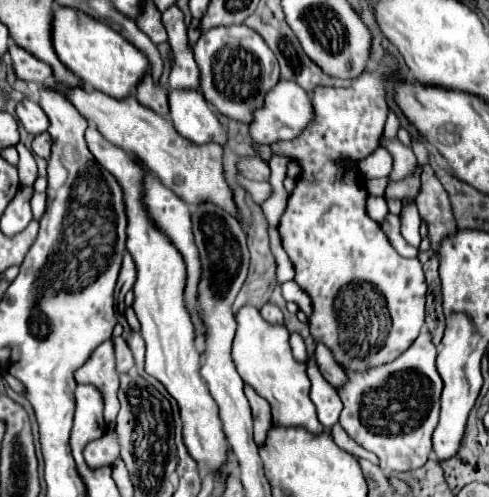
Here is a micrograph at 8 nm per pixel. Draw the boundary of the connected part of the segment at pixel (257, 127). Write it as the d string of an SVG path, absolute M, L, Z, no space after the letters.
M280 80L270 92L266 92L264 106L252 112L252 122L248 124L248 132L252 140L260 144L272 144L276 140L290 140L298 136L298 132L302 132L302 128L306 128L306 122L310 120L312 120L310 96L302 88L298 88L298 84L290 80Z

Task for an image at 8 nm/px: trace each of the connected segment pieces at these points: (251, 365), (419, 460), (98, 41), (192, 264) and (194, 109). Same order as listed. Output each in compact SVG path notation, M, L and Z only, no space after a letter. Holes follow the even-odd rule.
M246 304L236 312L236 336L232 346L232 358L240 378L256 388L270 406L272 406L272 422L284 426L304 426L310 432L322 432L322 424L318 422L316 408L308 396L310 380L306 376L306 366L296 362L290 350L290 332L284 324L270 324L266 322L258 308ZM292 414L292 416L290 416Z
M422 330L420 336L412 342L412 346L404 350L396 360L362 372L344 370L348 380L338 388L338 396L344 402L340 424L354 442L358 442L362 448L374 452L380 458L380 466L386 472L416 470L422 464L426 464L428 454L432 452L432 432L438 424L440 392L442 392L442 378L436 372L434 360L436 360L436 346L432 344L430 332Z
M58 6L52 14L52 44L60 62L72 74L76 74L86 86L92 86L114 98L128 96L150 64L148 58L130 46L130 42L124 40L116 30L86 16L84 12L66 6Z
M148 174L146 176L146 208L150 210L150 216L152 220L158 224L158 228L162 228L162 232L174 242L174 246L182 252L184 256L184 262L186 262L186 268L188 268L188 284L186 284L186 304L188 304L188 310L194 318L194 324L196 324L196 336L200 338L204 334L204 328L198 320L198 312L196 312L196 286L198 286L198 280L200 280L200 260L198 260L198 250L196 250L196 244L194 244L194 236L192 236L192 224L190 224L190 208L188 204L176 196L170 188L166 188L162 182L158 182L158 178L154 174Z
M168 88L168 108L176 132L192 144L206 144L210 140L218 140L218 144L226 142L226 130L198 90Z

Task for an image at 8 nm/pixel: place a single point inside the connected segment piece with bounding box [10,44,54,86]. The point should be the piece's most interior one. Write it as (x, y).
(28, 67)

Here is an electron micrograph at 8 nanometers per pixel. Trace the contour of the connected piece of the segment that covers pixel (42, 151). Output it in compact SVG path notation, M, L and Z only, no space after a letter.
M42 132L38 136L34 136L34 142L32 142L32 152L38 154L40 158L48 160L50 158L50 146L52 146L52 138L48 132Z

